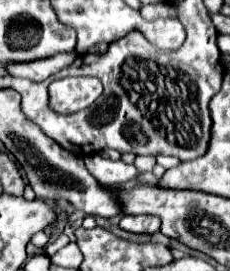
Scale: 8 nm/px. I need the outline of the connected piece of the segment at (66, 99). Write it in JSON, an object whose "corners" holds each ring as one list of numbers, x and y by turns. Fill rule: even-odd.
{"corners":[[67,77,49,85,49,107,61,115,87,109,103,93,97,77]]}

